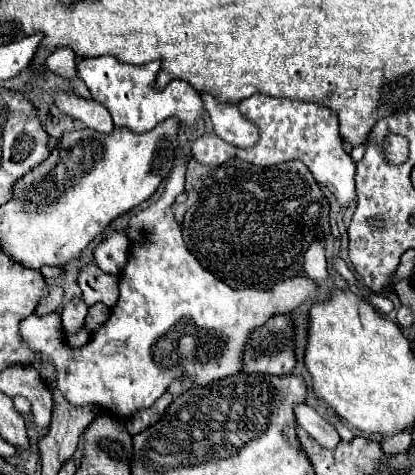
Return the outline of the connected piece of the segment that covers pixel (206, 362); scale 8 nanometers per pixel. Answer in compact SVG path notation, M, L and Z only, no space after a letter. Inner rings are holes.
M182 162L172 170L164 188L164 196L130 220L130 228L142 228L142 232L146 234L146 244L130 248L128 264L120 276L120 298L112 308L110 318L92 334L88 344L72 348L66 342L66 334L58 312L46 316L32 314L20 322L20 340L26 348L30 348L36 354L30 366L40 372L44 362L50 362L56 368L54 388L76 408L86 404L102 406L114 418L128 420L134 412L150 408L174 380L190 378L194 386L208 386L214 380L244 374L242 356L246 344L250 342L250 334L256 328L264 326L270 320L270 316L278 312L290 312L292 306L302 304L306 298L312 298L318 292L314 280L300 276L278 284L270 292L254 288L234 290L220 282L214 274L204 270L200 262L188 252L180 226L176 224L174 212L170 208L174 198L184 192L184 174L186 164Z

